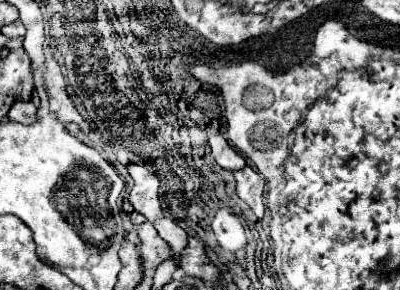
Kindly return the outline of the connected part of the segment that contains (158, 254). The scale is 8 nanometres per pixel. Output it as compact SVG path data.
M148 221L142 223L142 225L140 225L140 231L138 231L138 237L140 237L140 241L142 241L140 251L142 251L142 257L144 257L144 261L146 261L144 265L146 265L146 271L148 271L148 273L154 273L156 267L158 267L162 261L174 257L172 249L170 249L168 243L158 235L158 231L154 229L152 223L148 223Z

